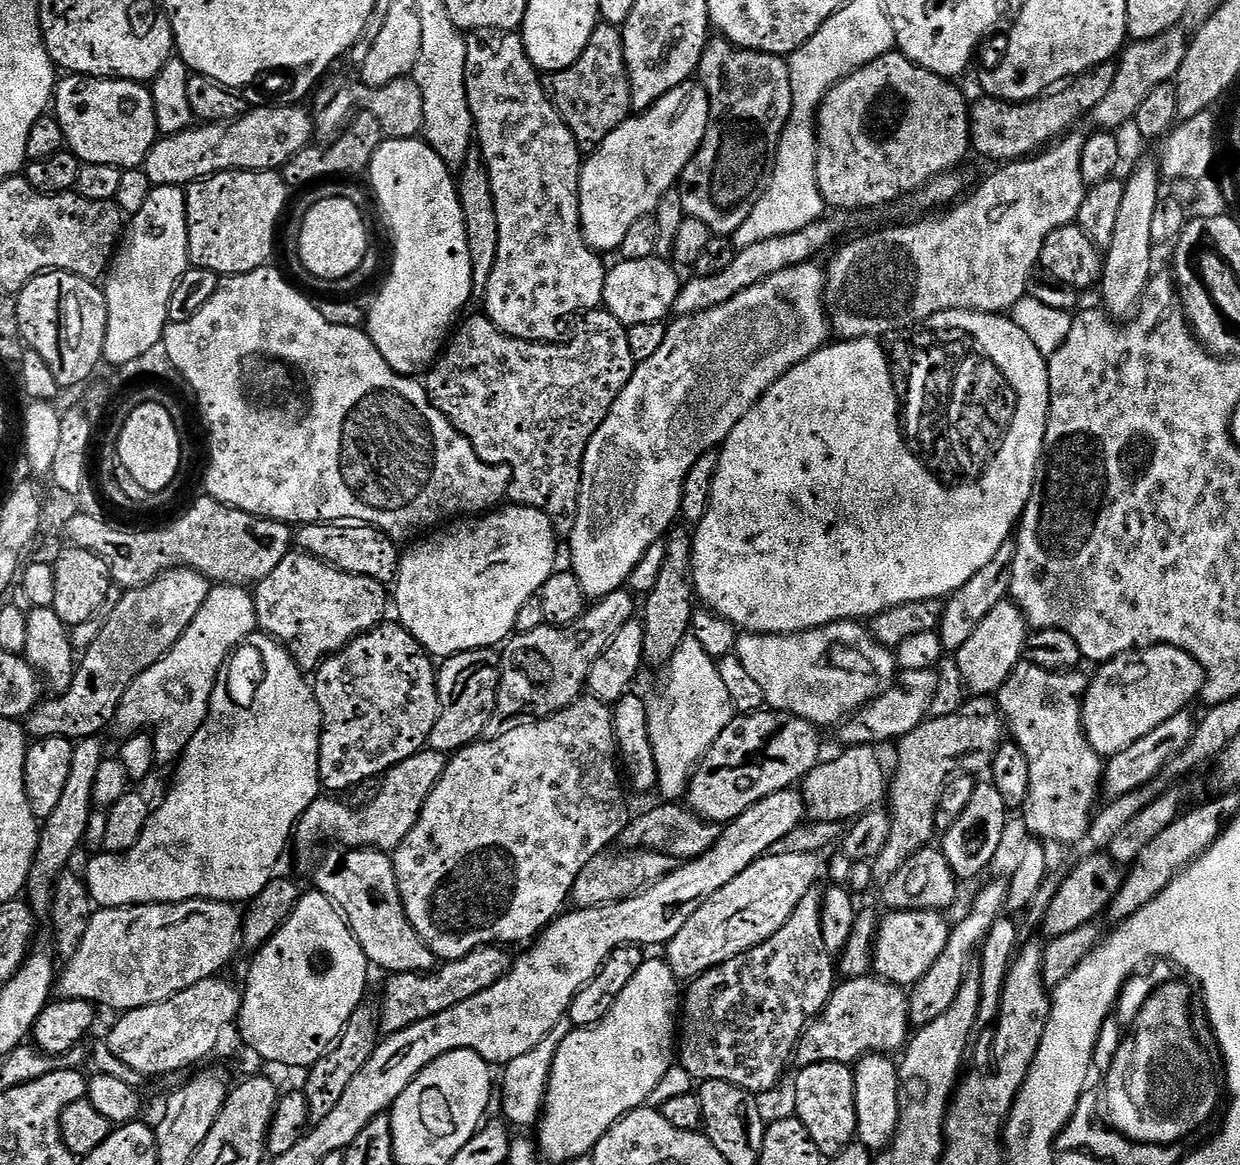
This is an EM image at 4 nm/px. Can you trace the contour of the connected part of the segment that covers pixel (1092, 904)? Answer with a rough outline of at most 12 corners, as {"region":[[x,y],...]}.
{"region":[[1085,856],[1047,901],[1045,937],[1107,913],[1125,873]]}

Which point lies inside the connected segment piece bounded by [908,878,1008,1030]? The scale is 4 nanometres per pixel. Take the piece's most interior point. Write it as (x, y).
(934, 994)

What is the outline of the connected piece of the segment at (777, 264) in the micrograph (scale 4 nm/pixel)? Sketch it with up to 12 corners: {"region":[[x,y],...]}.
{"region":[[843,215],[739,249],[714,278],[680,285],[677,317],[722,306],[742,290],[809,263]]}

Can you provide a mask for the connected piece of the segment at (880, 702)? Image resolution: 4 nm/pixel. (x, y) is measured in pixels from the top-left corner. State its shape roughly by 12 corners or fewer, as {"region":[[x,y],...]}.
{"region":[[936,670],[896,683],[839,725],[841,745],[899,742],[929,719]]}

